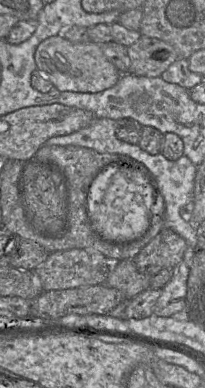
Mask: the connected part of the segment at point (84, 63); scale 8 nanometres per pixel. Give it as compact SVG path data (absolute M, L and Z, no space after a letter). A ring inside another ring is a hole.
M61 35L43 40L34 54L36 71L59 91L96 93L114 86L122 74L105 57L102 44L72 43Z

